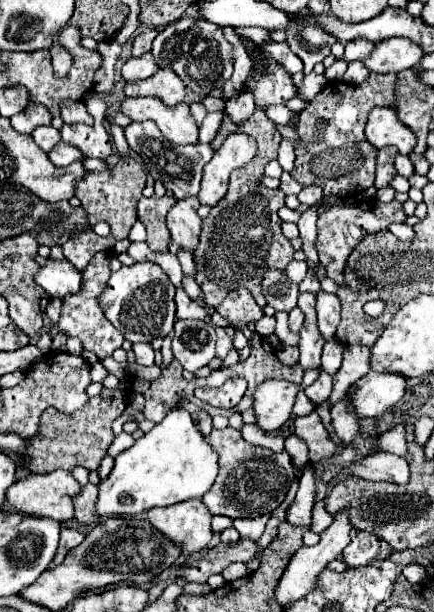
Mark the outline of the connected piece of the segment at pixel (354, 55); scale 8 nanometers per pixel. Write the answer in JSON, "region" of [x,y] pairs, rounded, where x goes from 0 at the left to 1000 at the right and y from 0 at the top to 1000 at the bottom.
{"region":[[[816,64],[816,67],[797,70],[793,96],[797,96],[797,100],[829,100],[829,96],[839,96],[853,83],[857,83],[857,70],[853,70],[853,67],[843,67],[843,64]]]}

